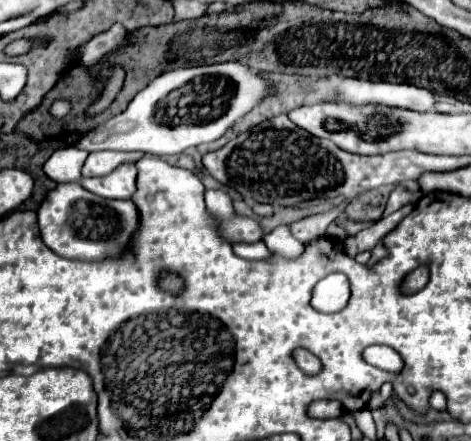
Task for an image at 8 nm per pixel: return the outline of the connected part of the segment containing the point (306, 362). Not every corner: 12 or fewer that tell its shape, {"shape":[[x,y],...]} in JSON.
{"shape":[[295,349],[293,359],[305,375],[317,375],[323,365],[307,349]]}

